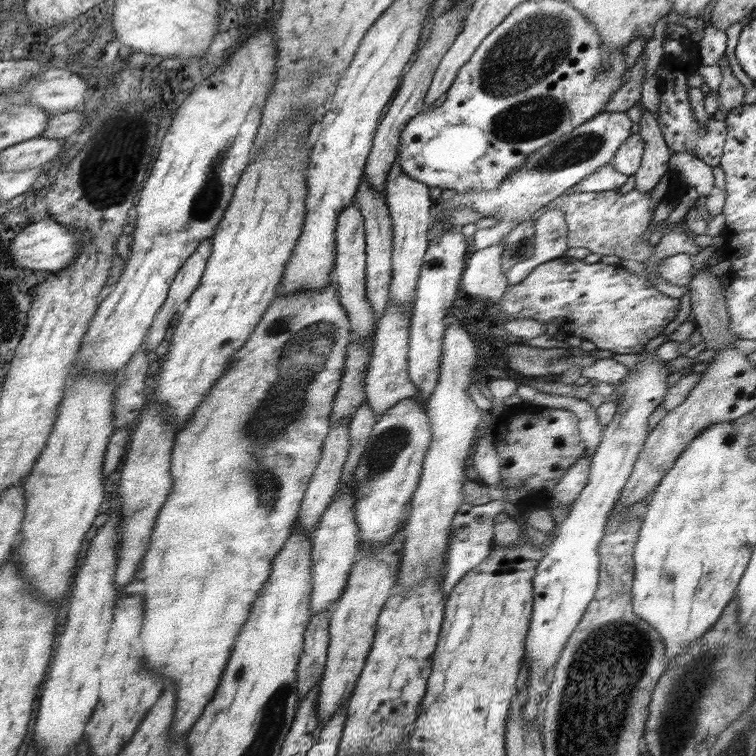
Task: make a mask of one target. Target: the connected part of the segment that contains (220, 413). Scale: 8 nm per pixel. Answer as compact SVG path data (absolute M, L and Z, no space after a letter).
M331 280L330 284L315 291L294 291L290 294L277 295L266 310L264 318L245 342L245 346L241 348L242 352L238 351L234 354L229 367L221 376L222 380L214 384L214 390L205 396L206 400L193 412L193 415L189 416L187 423L184 423L176 434L171 463L174 485L165 506L161 508L157 516L149 550L142 559L140 567L146 588L146 596L144 596L146 598L146 620L142 628L144 656L146 660L150 660L150 668L154 668L154 672L166 676L166 680L178 680L178 710L180 710L178 712L178 736L188 734L196 718L202 714L200 710L204 710L204 706L213 699L210 694L214 694L218 683L221 682L220 678L224 676L238 634L245 626L246 620L250 618L249 614L253 610L254 600L258 599L262 587L269 579L273 560L284 548L286 540L293 532L301 510L301 503L305 498L305 491L313 472L317 470L325 438L331 429L334 398L341 388L345 374L347 346L353 342L353 337L348 312L343 307Z

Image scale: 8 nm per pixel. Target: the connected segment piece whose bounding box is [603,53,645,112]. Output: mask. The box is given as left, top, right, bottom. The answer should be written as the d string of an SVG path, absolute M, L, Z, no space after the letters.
M645 54L637 56L633 67L627 72L622 86L614 93L603 111L624 112L636 105L642 97L642 85L645 75Z

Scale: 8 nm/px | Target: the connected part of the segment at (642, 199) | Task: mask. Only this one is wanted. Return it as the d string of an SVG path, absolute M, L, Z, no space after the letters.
M618 190L610 192L586 192L565 194L545 204L536 215L557 208L564 213L568 227L567 243L569 248L588 248L592 254L617 256L621 259L633 259L646 263L655 251L655 245L640 236L648 230L653 220L657 202L650 198L650 193L642 194L638 190L626 192L622 196Z

